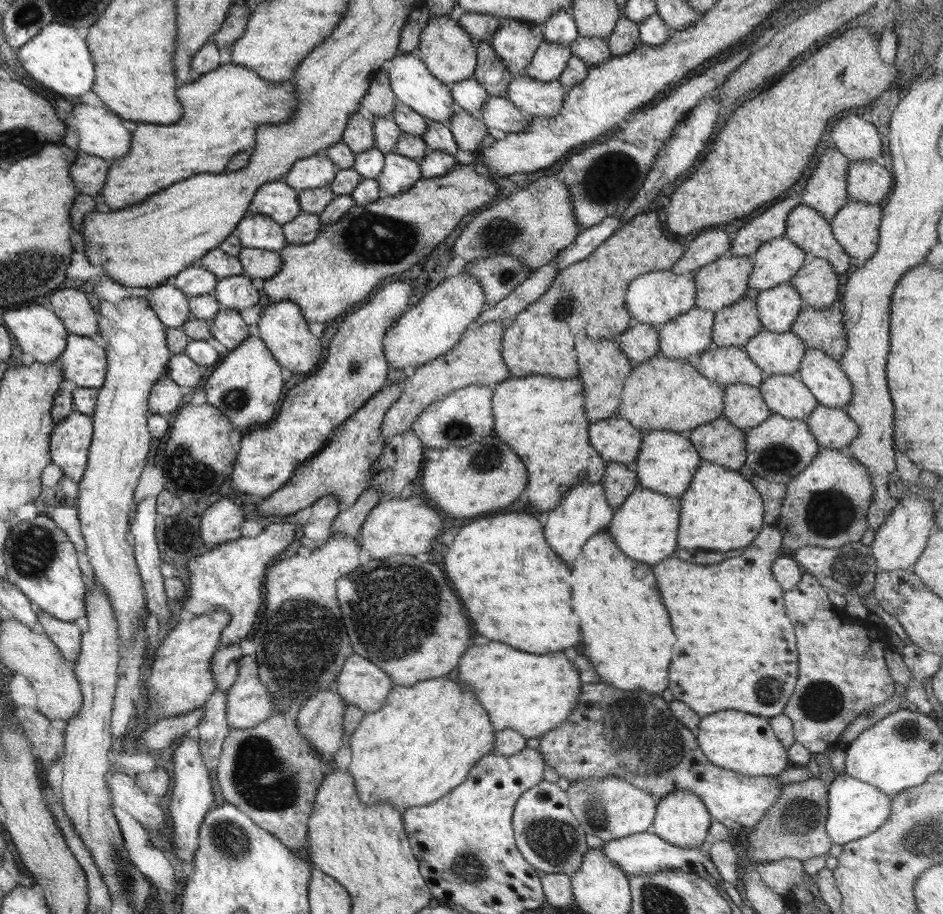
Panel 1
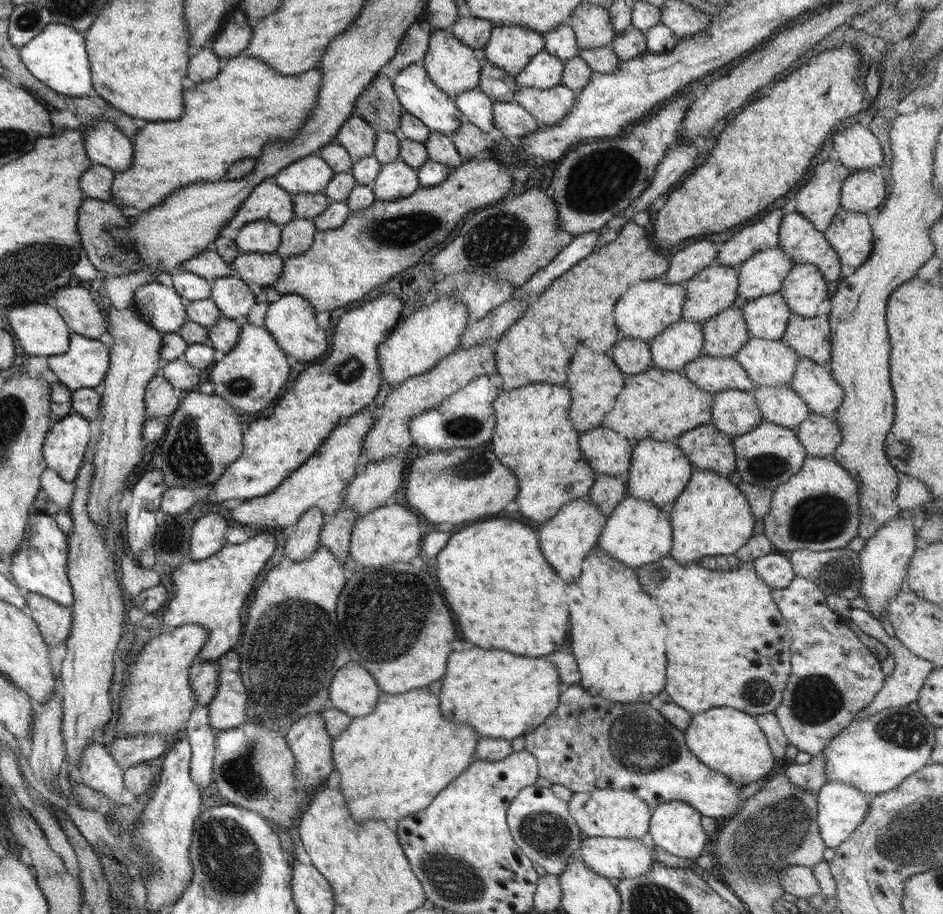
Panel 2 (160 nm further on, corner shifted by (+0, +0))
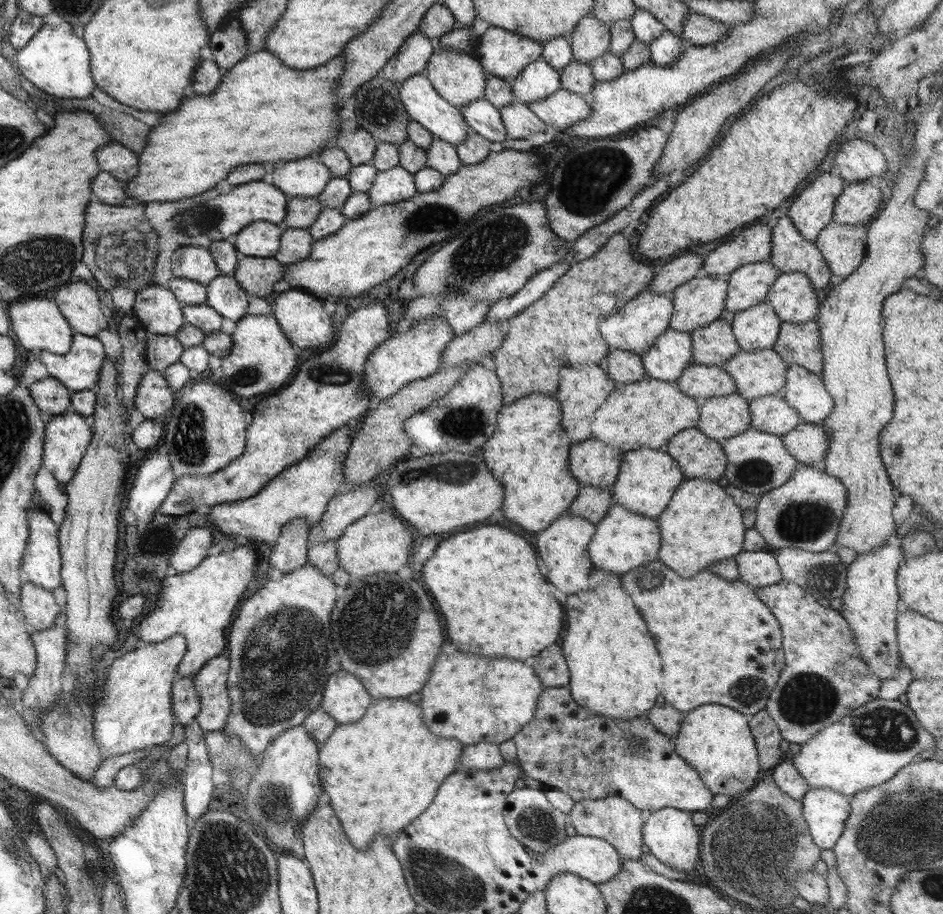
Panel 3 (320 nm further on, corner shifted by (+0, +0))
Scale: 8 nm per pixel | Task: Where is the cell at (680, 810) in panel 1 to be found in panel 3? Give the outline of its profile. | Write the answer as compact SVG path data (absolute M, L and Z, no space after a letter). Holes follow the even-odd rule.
M664 808L651 811L650 817L643 824L643 843L648 846L649 854L653 854L662 864L678 870L693 872L699 869L699 852L702 826L691 819L692 813L677 808Z

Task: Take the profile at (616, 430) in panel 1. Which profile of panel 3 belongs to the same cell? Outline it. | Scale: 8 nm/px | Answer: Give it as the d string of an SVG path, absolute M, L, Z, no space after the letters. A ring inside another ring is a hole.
M593 438L574 443L569 450L570 475L582 487L609 490L620 474L624 454Z

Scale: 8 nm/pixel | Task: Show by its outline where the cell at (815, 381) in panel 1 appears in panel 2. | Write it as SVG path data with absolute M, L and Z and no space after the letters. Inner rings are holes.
M801 358L797 362L792 380L788 384L808 405L811 413L822 416L833 416L843 401L843 390L832 378L831 371L827 366L820 366L809 358Z

